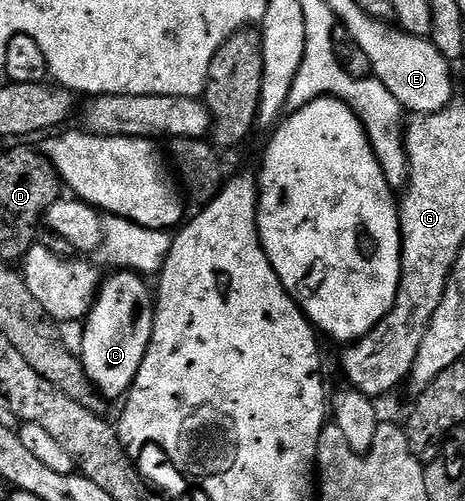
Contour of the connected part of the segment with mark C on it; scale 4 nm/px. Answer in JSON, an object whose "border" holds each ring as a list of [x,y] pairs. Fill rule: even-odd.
{"border":[[[117,271],[97,288],[93,305],[84,320],[85,336],[79,346],[79,358],[85,366],[87,377],[106,400],[120,400],[129,394],[139,365],[149,348],[153,332],[155,299],[144,278],[132,271]]]}

